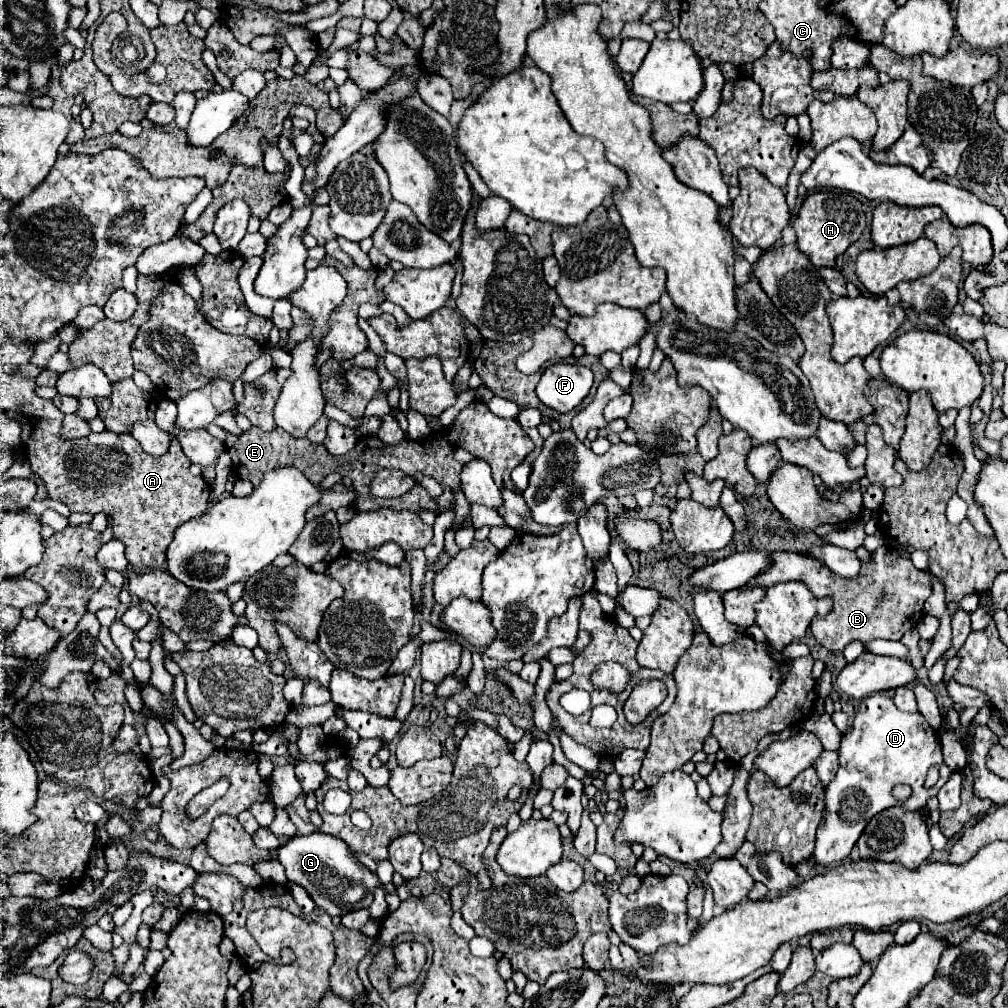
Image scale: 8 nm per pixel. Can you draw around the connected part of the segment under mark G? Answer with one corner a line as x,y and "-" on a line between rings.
325,832
293,836
287,844
277,848
277,860
283,864
287,880
305,888
311,900
329,916
345,916
347,912
369,908
373,892
379,886
377,876
357,860
347,844

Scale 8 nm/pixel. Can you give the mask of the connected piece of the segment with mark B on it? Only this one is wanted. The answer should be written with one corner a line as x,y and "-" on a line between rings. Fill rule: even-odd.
891,546
877,548
873,552
873,564
865,564
857,580
845,580
835,576
823,562
815,560
807,554
797,552
773,552
769,560
769,568
765,568
759,578
755,578
761,588
769,588
771,584
797,580
807,584
807,588
815,596
833,598
835,612
835,630
811,630
815,640
829,648
831,652
843,652
843,648
853,642
871,642
871,640
901,640
901,636
915,628
923,618
923,602
931,596
931,576
917,570
907,556
897,556
-
881,594
885,598
879,602

